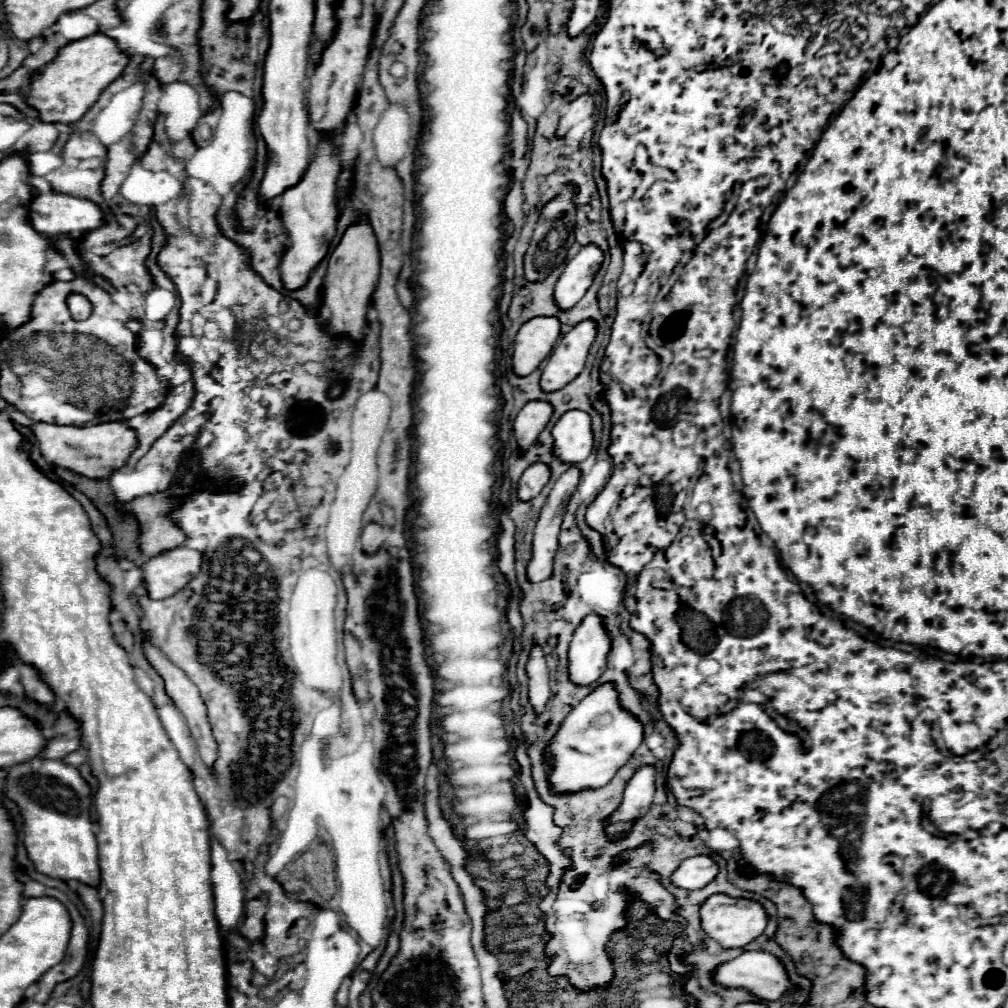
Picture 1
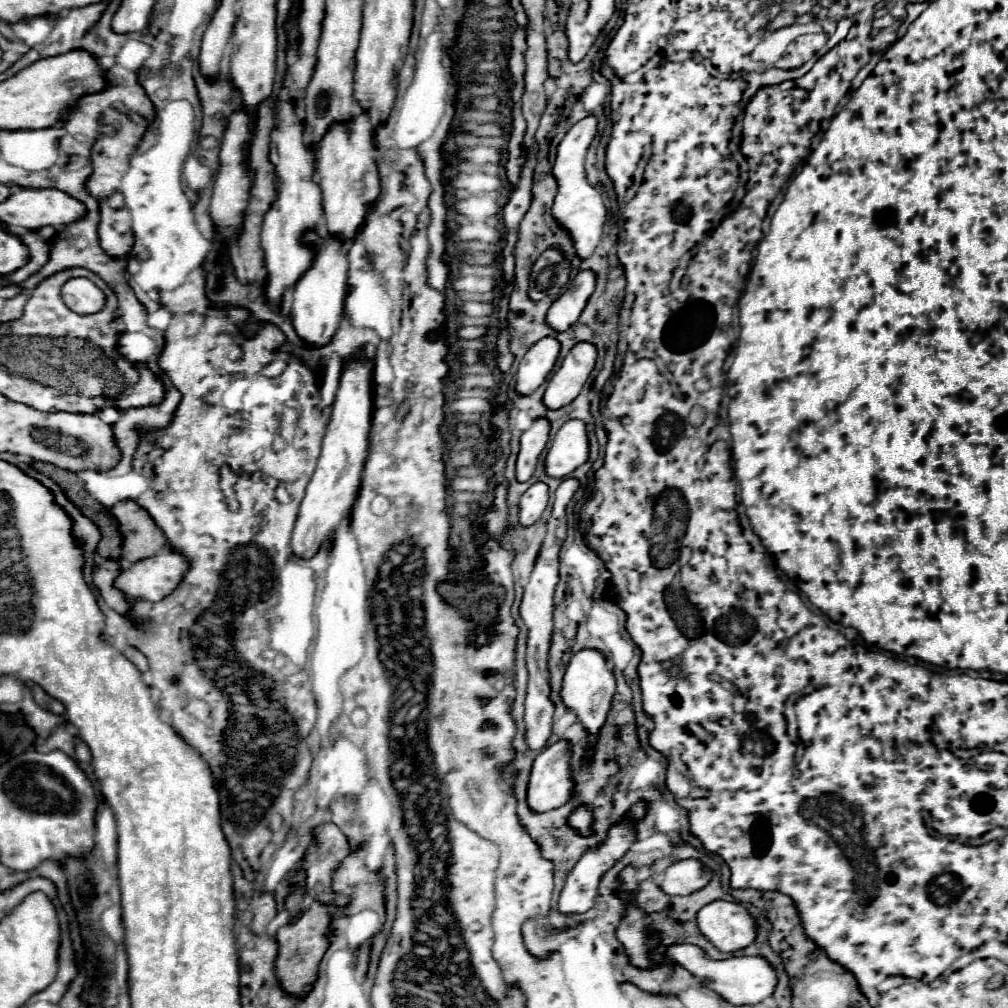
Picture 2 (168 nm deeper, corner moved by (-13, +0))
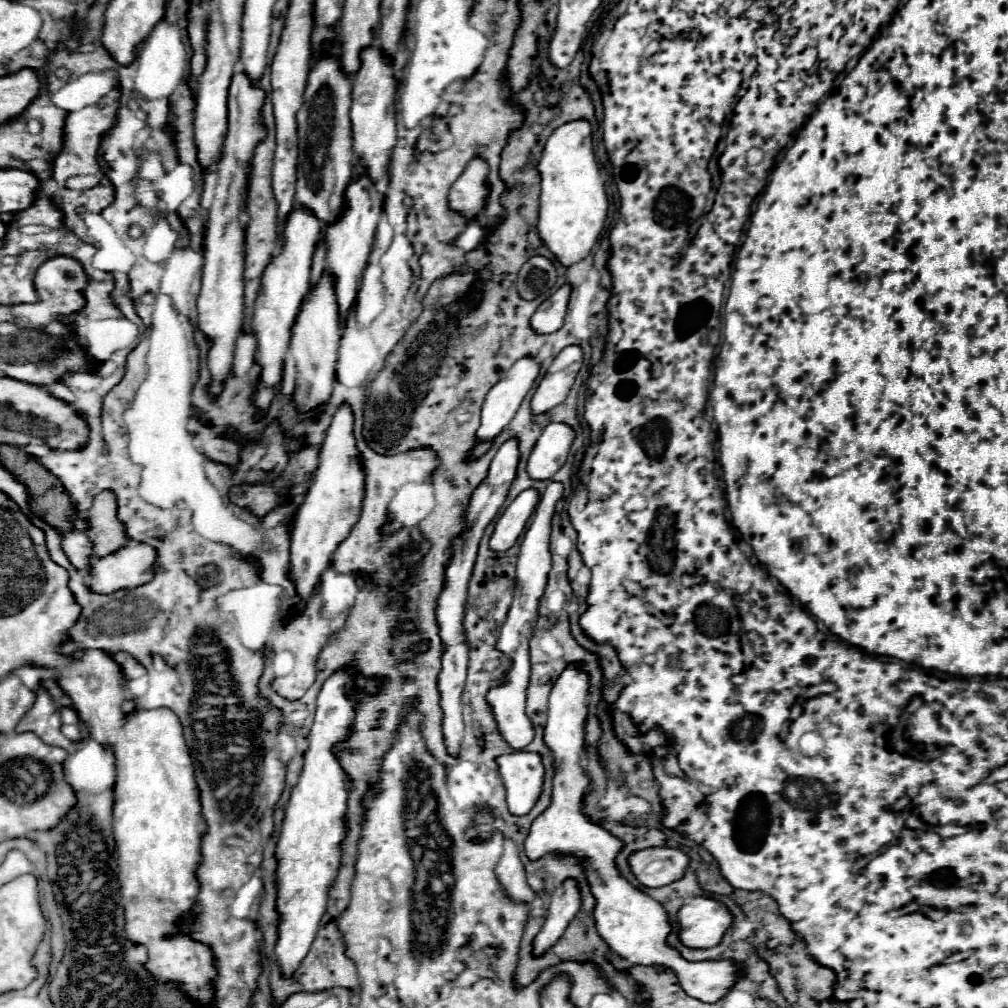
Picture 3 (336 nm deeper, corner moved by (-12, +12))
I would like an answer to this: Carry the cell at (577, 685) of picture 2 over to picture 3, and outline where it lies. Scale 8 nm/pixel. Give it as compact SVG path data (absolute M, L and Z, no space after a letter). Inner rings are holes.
M570 664L562 676L556 680L550 694L548 722L544 728L544 744L552 752L554 778L552 778L552 800L550 806L538 814L530 826L530 832L524 842L524 852L528 860L540 860L546 854L554 854L558 858L574 856L584 868L584 876L588 880L590 892L596 900L594 906L594 922L598 934L604 942L622 958L632 964L660 964L672 968L680 980L682 990L702 1002L718 1002L724 998L740 974L740 968L728 960L716 962L688 962L678 950L666 944L666 936L670 932L668 914L664 908L638 888L634 888L628 880L618 874L614 864L616 854L622 850L622 842L606 832L600 824L592 824L586 820L582 810L582 800L588 790L588 776L580 764L584 752L584 722L588 714L586 704L588 694L588 674L580 672L576 664Z

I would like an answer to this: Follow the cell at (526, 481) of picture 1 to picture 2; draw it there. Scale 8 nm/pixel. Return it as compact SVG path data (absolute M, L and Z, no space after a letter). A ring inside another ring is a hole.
M535 482L533 486L529 486L529 490L521 496L519 502L519 522L523 526L531 526L535 524L543 510L547 508L549 502L549 486L545 482Z

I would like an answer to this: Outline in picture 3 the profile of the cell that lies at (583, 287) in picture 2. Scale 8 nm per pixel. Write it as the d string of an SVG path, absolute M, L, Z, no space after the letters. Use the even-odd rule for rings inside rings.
M570 286L558 288L548 300L540 304L540 308L534 312L530 318L530 328L536 334L552 334L562 328L564 316L566 316L566 306L570 298Z

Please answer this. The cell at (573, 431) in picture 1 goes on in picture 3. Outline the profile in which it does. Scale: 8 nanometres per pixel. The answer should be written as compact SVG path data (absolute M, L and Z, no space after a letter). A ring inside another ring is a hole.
M548 424L530 452L526 472L532 480L550 480L566 462L574 430L566 424Z

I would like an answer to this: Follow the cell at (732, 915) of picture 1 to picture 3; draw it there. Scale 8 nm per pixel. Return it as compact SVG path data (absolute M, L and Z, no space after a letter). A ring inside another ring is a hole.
M706 896L686 898L678 912L678 940L686 948L712 948L722 940L730 924L732 914L720 902Z

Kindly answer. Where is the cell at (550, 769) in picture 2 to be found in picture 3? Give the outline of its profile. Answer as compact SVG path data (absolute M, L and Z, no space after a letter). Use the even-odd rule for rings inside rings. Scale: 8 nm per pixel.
M510 752L498 756L496 764L506 788L506 804L510 814L528 814L542 792L544 766L540 756L534 752Z

